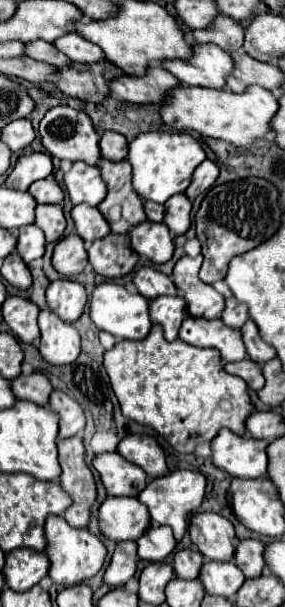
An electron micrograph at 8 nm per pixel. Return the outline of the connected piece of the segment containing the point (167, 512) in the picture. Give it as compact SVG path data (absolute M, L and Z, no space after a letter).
M174 470L162 478L156 478L148 482L148 486L138 494L138 500L148 506L152 520L158 524L166 524L174 530L174 538L180 540L188 528L188 516L194 512L204 498L206 490L206 478L200 472L190 472L190 470Z

